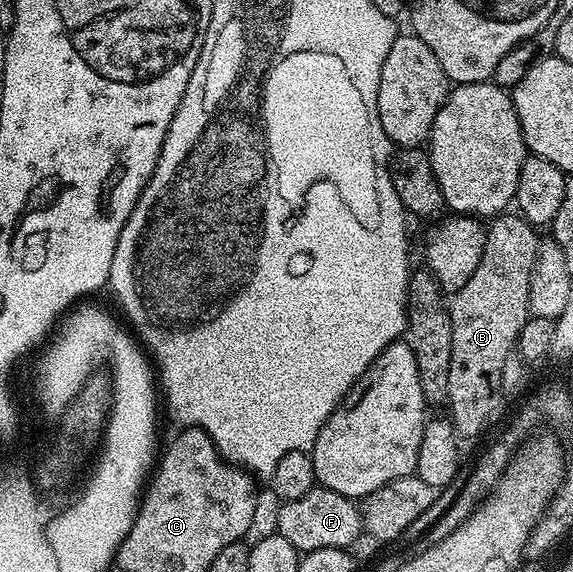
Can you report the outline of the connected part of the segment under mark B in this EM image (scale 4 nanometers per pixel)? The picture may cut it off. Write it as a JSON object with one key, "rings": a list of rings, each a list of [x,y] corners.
{"rings":[[[501,214],[487,225],[478,270],[474,270],[474,274],[466,278],[466,286],[450,296],[448,314],[453,324],[453,356],[449,370],[447,407],[452,408],[450,419],[461,437],[482,435],[503,414],[506,399],[502,392],[502,368],[506,366],[507,356],[515,349],[522,326],[526,326],[530,319],[530,282],[542,240],[541,237],[536,237],[537,229],[523,216],[508,215]]]}

